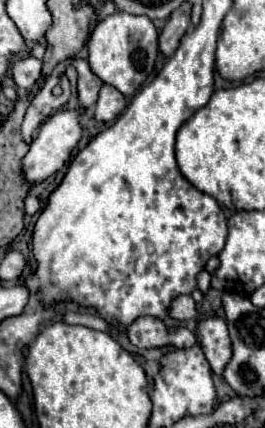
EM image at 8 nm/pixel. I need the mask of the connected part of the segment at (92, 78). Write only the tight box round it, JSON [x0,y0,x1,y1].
[67,58,103,108]

